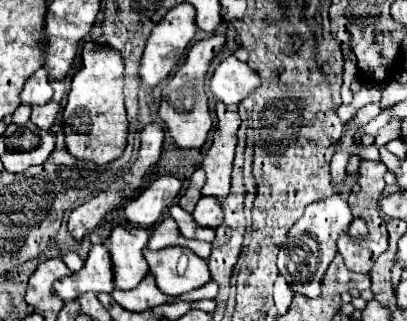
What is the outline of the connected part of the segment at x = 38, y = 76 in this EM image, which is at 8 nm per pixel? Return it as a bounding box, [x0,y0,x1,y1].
[21,67,53,107]

